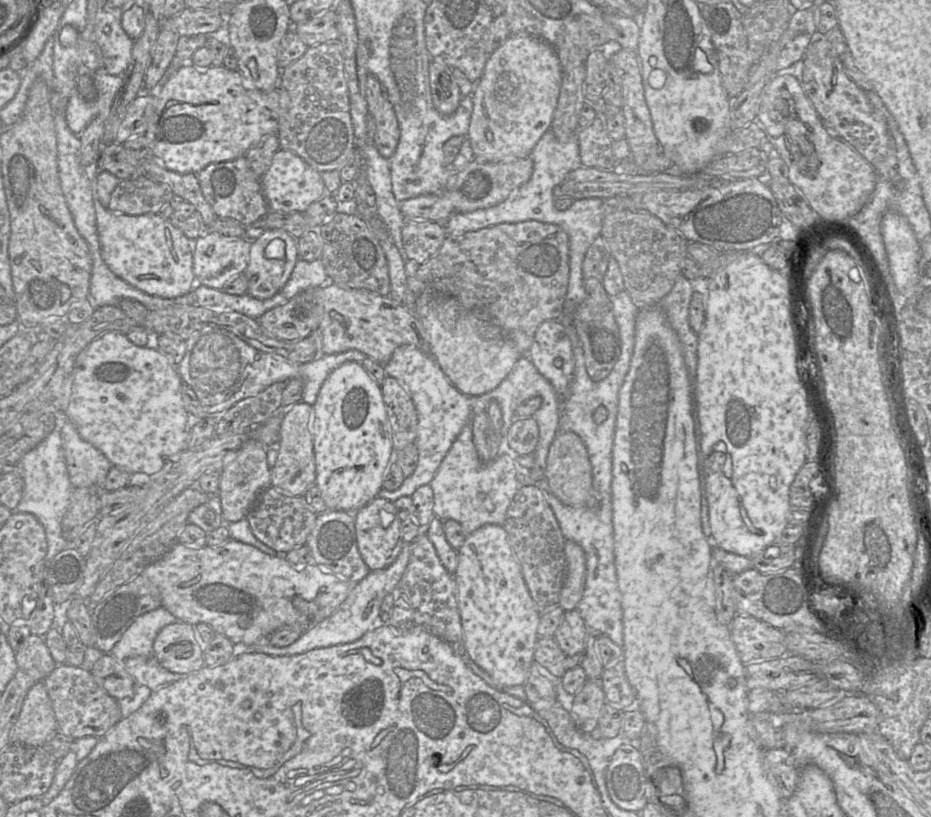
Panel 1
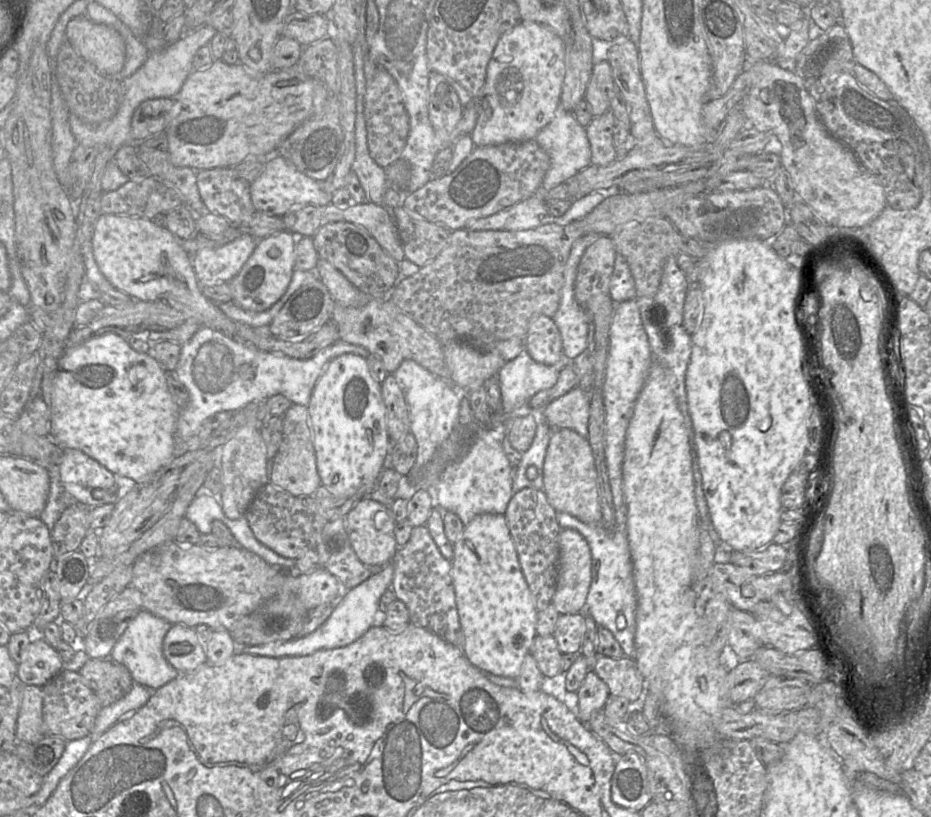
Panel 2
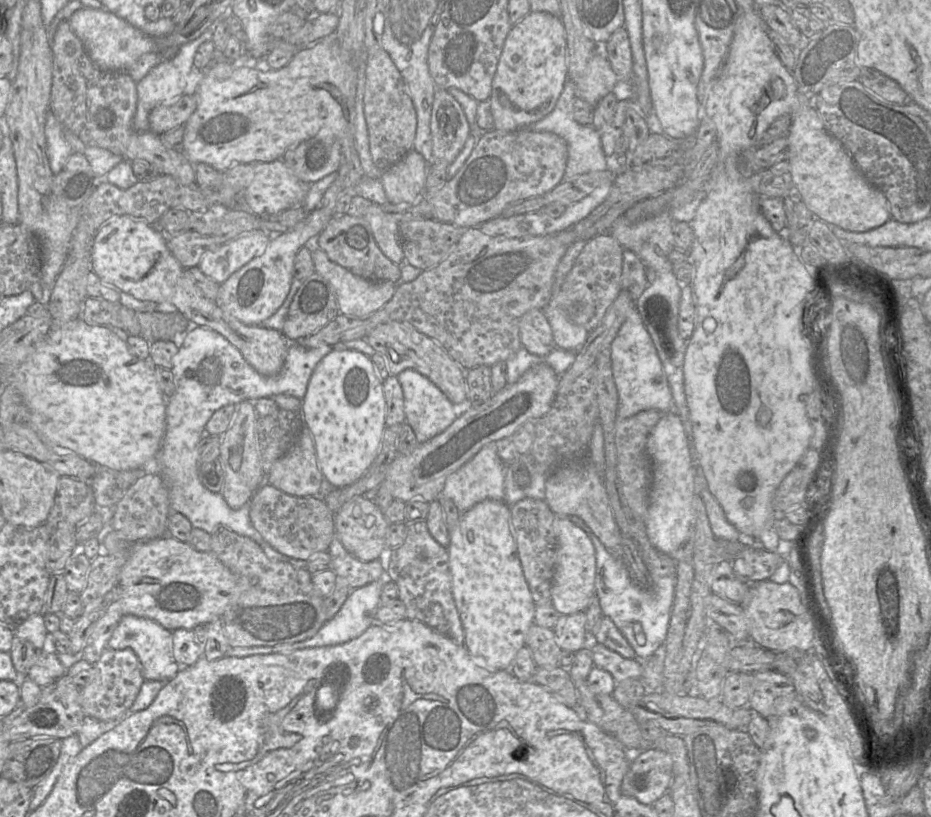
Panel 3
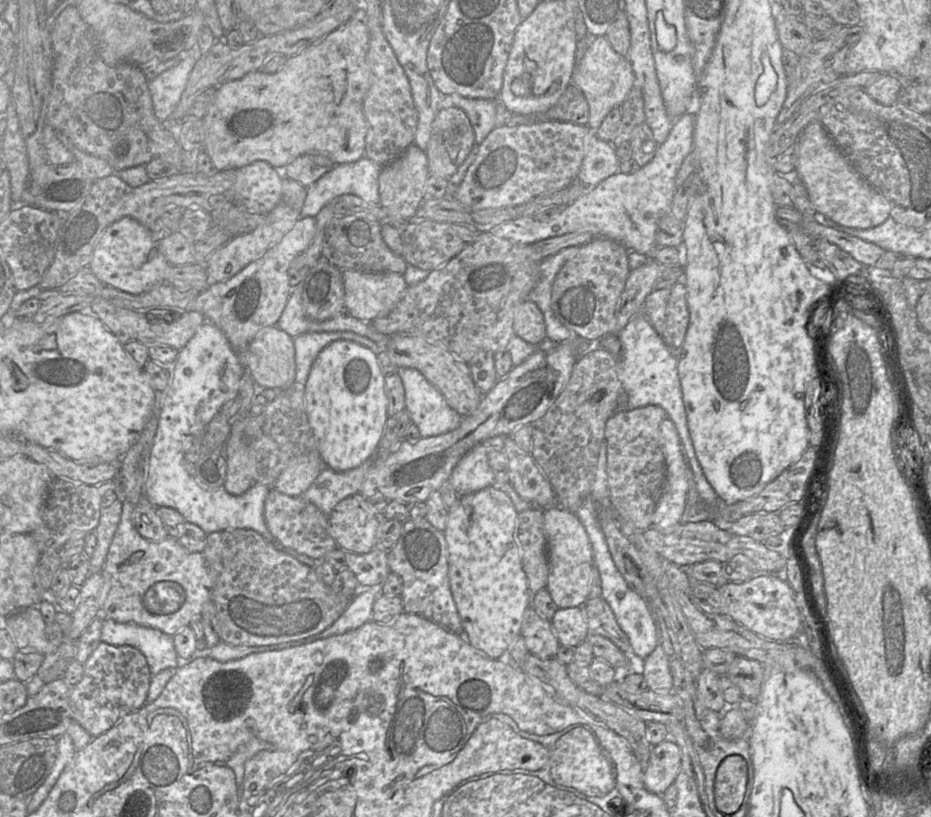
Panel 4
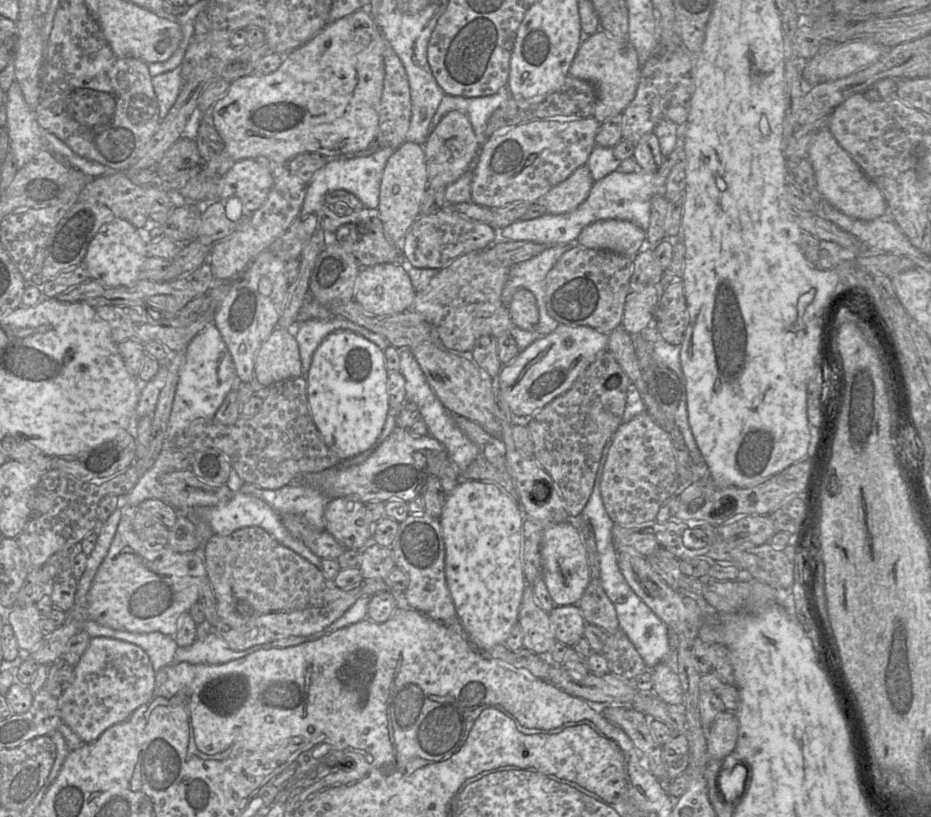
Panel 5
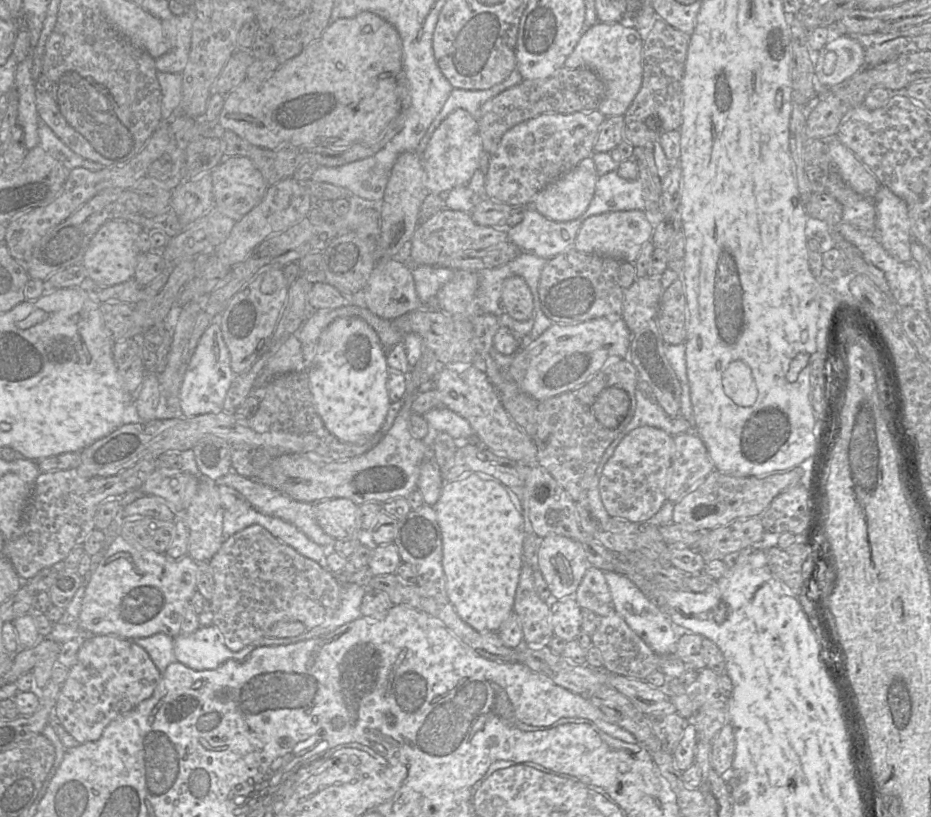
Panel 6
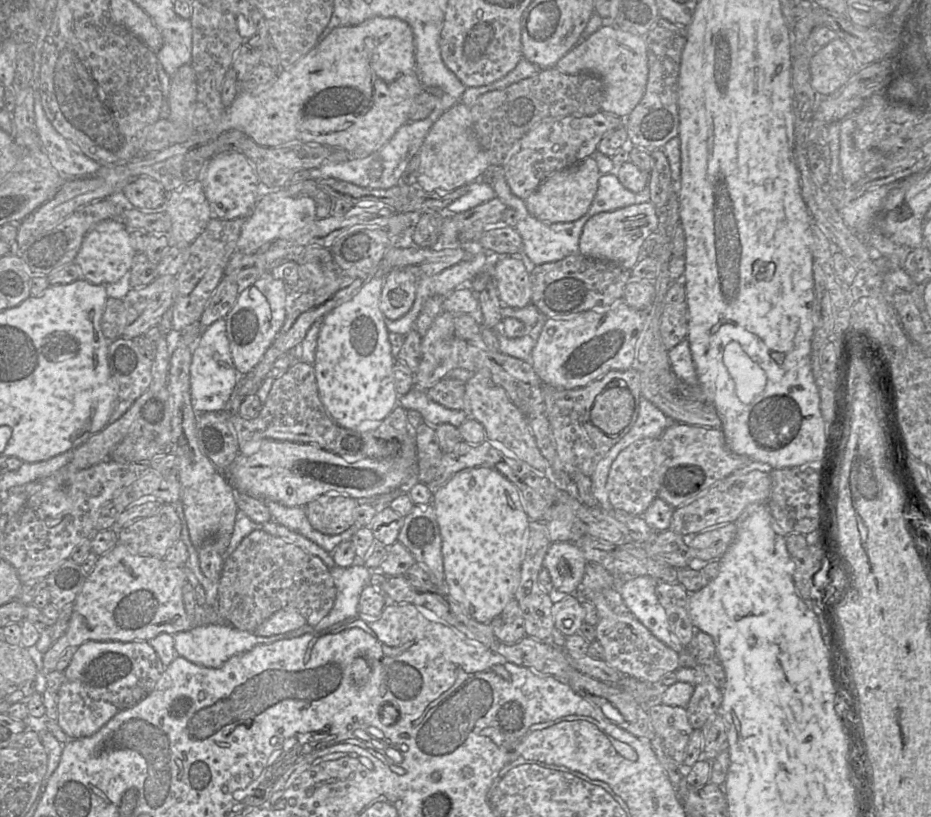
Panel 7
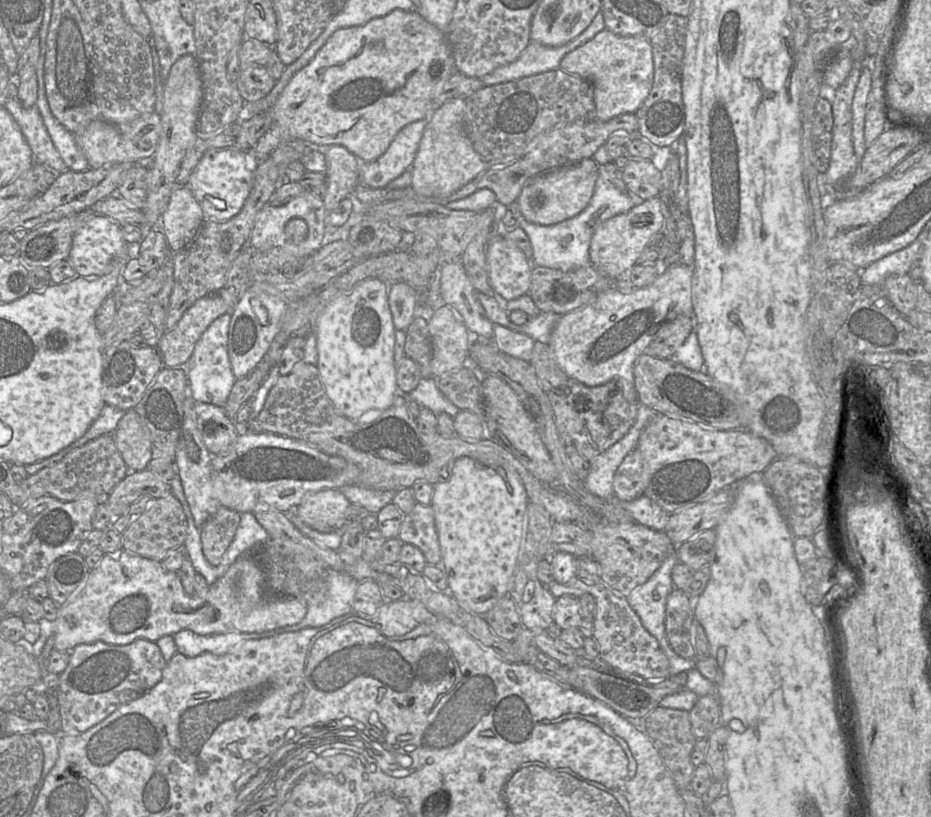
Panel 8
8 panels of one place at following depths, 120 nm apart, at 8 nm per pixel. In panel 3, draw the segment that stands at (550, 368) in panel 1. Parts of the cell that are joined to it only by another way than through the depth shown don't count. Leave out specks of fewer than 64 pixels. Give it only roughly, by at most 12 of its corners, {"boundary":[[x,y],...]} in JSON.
{"boundary":[[543,309],[520,319],[522,346],[546,356],[556,347]]}

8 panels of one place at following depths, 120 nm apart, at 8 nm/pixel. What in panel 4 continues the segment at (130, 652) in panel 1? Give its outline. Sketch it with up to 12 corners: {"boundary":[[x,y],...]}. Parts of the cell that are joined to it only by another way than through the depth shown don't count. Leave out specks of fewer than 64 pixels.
{"boundary":[[104,619],[101,641],[137,648],[152,676],[183,663],[173,637]]}

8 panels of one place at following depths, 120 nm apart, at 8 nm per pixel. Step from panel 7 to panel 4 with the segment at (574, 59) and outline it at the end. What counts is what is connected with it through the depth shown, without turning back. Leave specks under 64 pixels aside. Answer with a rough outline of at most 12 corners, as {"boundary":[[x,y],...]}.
{"boundary":[[591,37],[571,81],[595,131],[635,85],[626,56]]}

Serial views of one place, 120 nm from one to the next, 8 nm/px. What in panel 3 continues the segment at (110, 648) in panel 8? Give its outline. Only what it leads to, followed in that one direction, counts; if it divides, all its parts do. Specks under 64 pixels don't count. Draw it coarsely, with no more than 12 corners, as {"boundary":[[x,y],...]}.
{"boundary":[[107,647],[80,689],[85,716],[118,718],[144,681],[132,649]]}

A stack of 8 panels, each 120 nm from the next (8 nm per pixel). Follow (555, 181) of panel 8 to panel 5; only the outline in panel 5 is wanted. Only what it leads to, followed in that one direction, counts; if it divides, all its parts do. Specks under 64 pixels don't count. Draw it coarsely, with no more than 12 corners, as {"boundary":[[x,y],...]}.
{"boundary":[[585,164],[537,203],[548,214],[571,212],[593,184]]}

